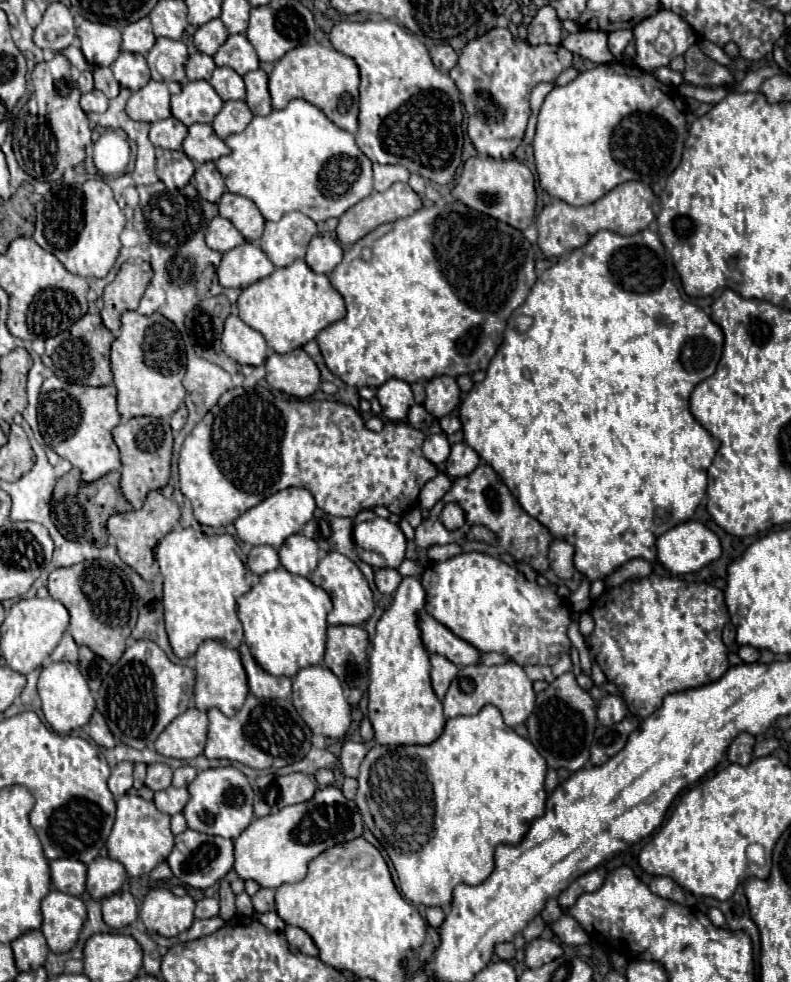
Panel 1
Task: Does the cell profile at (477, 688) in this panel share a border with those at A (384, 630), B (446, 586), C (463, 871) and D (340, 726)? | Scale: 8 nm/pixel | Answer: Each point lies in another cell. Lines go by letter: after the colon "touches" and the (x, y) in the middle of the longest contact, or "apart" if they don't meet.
A: touches (442, 710)
B: touches (516, 663)
C: touches (481, 709)
D: apart

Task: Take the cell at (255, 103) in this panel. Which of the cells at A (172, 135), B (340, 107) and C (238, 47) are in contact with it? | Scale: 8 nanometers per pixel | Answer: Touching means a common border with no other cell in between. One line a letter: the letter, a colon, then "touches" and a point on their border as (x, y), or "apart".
A: apart
B: touches (269, 93)
C: touches (250, 71)

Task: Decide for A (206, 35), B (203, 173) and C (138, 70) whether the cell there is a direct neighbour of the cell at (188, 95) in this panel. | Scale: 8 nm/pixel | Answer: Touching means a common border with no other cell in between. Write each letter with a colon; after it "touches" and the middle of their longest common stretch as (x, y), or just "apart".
A: apart
B: apart
C: apart

